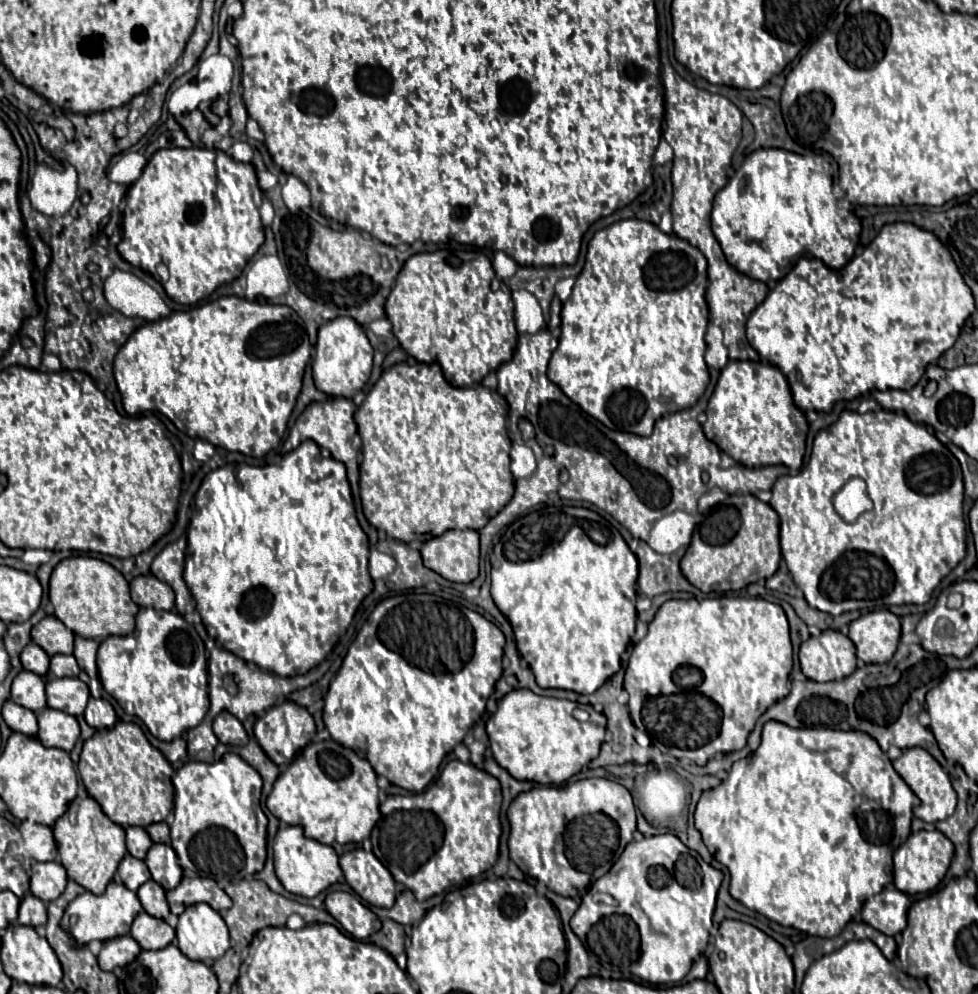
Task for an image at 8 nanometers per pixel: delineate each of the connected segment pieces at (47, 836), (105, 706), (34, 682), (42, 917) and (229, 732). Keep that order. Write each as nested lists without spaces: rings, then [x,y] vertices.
[[[25,820],[19,826],[19,832],[23,836],[23,842],[25,842],[29,854],[37,862],[59,860],[59,850],[57,850],[57,844],[55,844],[55,838],[53,838],[53,832],[49,826]]]
[[[89,698],[89,704],[85,708],[85,720],[91,728],[95,730],[101,730],[105,726],[111,726],[117,722],[117,716],[115,716],[115,710],[113,706],[103,700],[103,698]]]
[[[21,670],[13,684],[11,684],[11,700],[31,712],[43,710],[47,706],[45,702],[45,682],[41,676]]]
[[[25,896],[21,900],[21,906],[19,906],[19,924],[25,924],[25,926],[43,926],[47,922],[47,906],[45,902],[41,902],[39,898],[35,896]]]
[[[223,710],[223,712],[215,718],[215,722],[213,722],[213,732],[215,732],[215,736],[219,738],[219,742],[223,742],[223,744],[243,746],[243,744],[249,742],[243,724],[241,724],[235,716],[231,716],[227,710]]]

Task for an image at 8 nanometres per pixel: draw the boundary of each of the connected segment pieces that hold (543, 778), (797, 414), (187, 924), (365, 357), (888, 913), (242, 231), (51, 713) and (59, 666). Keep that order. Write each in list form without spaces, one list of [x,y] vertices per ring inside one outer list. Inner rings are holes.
[[[513,690],[505,698],[499,700],[497,712],[487,722],[487,734],[493,750],[493,758],[503,766],[513,778],[517,780],[533,780],[539,784],[561,784],[569,780],[573,774],[577,774],[585,764],[589,764],[601,748],[603,736],[605,736],[605,716],[595,712],[593,707],[585,706],[590,715],[589,722],[577,722],[571,712],[579,703],[559,698],[547,698],[537,696],[531,690]]]
[[[731,360],[719,376],[719,382],[705,410],[705,436],[725,454],[747,468],[783,464],[799,470],[807,444],[807,420],[795,406],[789,384],[779,368],[765,362]]]
[[[193,904],[191,908],[185,908],[175,932],[177,946],[189,960],[217,960],[231,946],[225,920],[209,904]]]
[[[341,316],[329,320],[319,328],[313,360],[313,380],[317,390],[329,396],[353,398],[367,384],[371,366],[373,366],[373,346],[369,344],[365,330],[359,324],[355,324],[355,320]]]
[[[885,888],[863,904],[863,922],[875,930],[895,936],[907,926],[909,900],[903,892],[895,888]]]
[[[163,148],[163,150],[157,150],[153,154],[153,158],[147,162],[147,166],[143,168],[141,178],[129,186],[129,192],[125,196],[127,206],[125,206],[125,212],[123,212],[123,240],[119,244],[119,254],[129,264],[133,264],[133,266],[143,268],[145,272],[149,272],[157,282],[161,282],[161,278],[157,274],[157,266],[165,264],[169,268],[169,278],[167,278],[167,282],[161,282],[161,284],[163,284],[167,296],[173,298],[179,304],[187,304],[187,306],[197,304],[197,302],[205,300],[217,286],[233,282],[241,274],[241,270],[245,268],[245,264],[249,262],[249,258],[263,244],[265,234],[263,234],[263,226],[261,226],[261,218],[259,218],[261,200],[263,200],[263,192],[261,192],[261,188],[257,184],[257,176],[255,176],[253,164],[239,164],[231,156],[227,156],[223,150],[207,150],[207,148]]]
[[[45,708],[37,716],[37,720],[39,720],[37,740],[45,748],[61,748],[65,752],[73,750],[73,746],[79,738],[79,724],[73,716],[61,712],[61,710]]]
[[[57,654],[57,656],[51,656],[51,672],[57,678],[71,678],[71,676],[79,674],[79,664],[77,664],[75,656]]]

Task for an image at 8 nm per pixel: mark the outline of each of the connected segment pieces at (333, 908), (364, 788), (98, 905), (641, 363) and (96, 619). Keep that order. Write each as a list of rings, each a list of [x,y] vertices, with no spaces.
[[[331,892],[325,908],[357,940],[367,940],[381,928],[381,920],[349,892]]]
[[[325,740],[319,744],[309,744],[289,764],[279,780],[275,780],[265,804],[281,822],[301,826],[307,838],[321,844],[349,844],[363,842],[379,820],[377,794],[377,774],[371,764],[333,740]]]
[[[109,882],[105,894],[95,896],[91,892],[83,892],[73,902],[69,902],[61,918],[61,928],[73,938],[75,946],[81,948],[81,946],[87,946],[91,940],[107,942],[107,940],[129,934],[131,922],[141,910],[143,908],[135,892],[131,892],[129,888],[123,888],[121,882]]]
[[[621,220],[595,232],[571,298],[561,308],[561,336],[549,360],[549,380],[609,430],[651,436],[655,420],[667,412],[689,408],[709,384],[705,364],[705,330],[709,324],[705,268],[707,262],[695,246],[675,234],[661,232],[645,220]]]
[[[79,556],[59,562],[51,574],[49,600],[55,606],[55,618],[81,638],[101,640],[113,634],[127,636],[135,630],[139,606],[129,596],[129,584],[123,580],[121,572],[115,572],[115,568],[103,560]]]

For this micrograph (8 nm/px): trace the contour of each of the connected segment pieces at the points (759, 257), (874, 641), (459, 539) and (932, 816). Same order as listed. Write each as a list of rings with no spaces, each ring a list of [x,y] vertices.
[[[777,148],[749,154],[713,202],[713,234],[727,262],[765,284],[781,280],[799,254],[819,258],[831,270],[843,268],[855,254],[861,224],[855,214],[839,206],[833,192],[835,173],[836,165],[828,154],[799,155]]]
[[[889,610],[859,616],[849,624],[849,638],[857,648],[857,658],[865,664],[885,664],[893,658],[901,636],[901,622]]]
[[[449,530],[427,540],[421,548],[423,564],[451,582],[473,582],[479,576],[479,534]]]
[[[923,748],[903,750],[903,754],[897,760],[893,760],[893,768],[919,798],[919,804],[913,808],[913,814],[917,818],[921,818],[925,822],[939,822],[955,812],[957,794],[951,786],[951,780],[947,776],[947,772],[941,768],[941,764],[927,750],[923,750]]]

